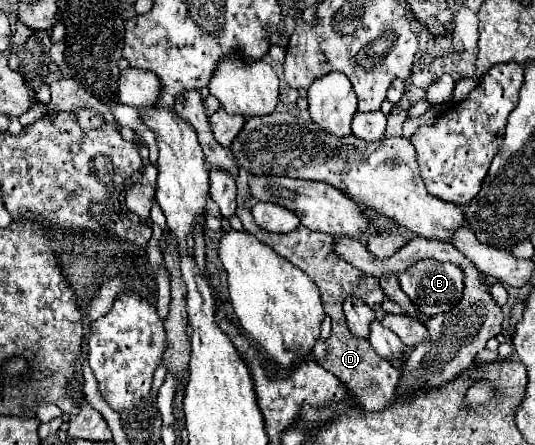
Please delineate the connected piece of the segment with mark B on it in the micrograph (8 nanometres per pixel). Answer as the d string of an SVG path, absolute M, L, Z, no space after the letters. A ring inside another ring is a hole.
M433 259L417 261L409 271L399 275L399 283L401 289L413 301L413 305L427 317L435 317L439 313L451 311L451 307L459 303L459 299L463 299L463 271L453 263L439 263Z

